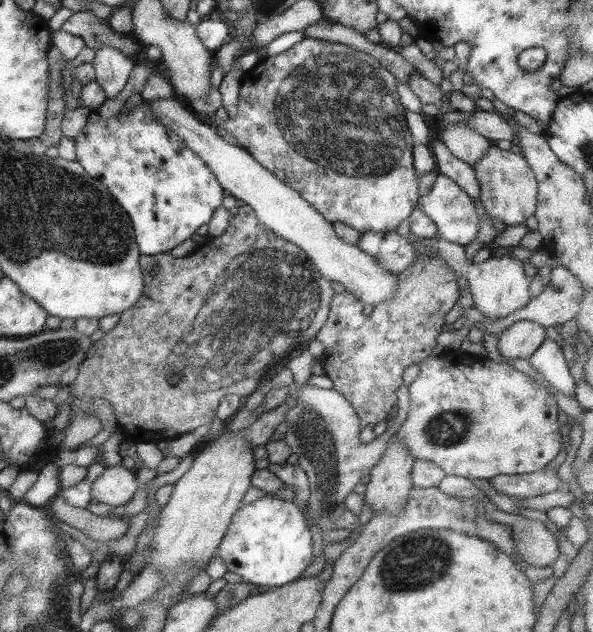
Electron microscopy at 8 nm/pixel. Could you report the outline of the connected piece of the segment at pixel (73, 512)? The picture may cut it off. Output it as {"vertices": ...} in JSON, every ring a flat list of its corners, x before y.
{"vertices":[[57,495,52,498,46,510,53,513,58,521,81,531,87,538,99,544,106,540,119,539,129,528,130,518,95,516,85,508,68,506]]}

